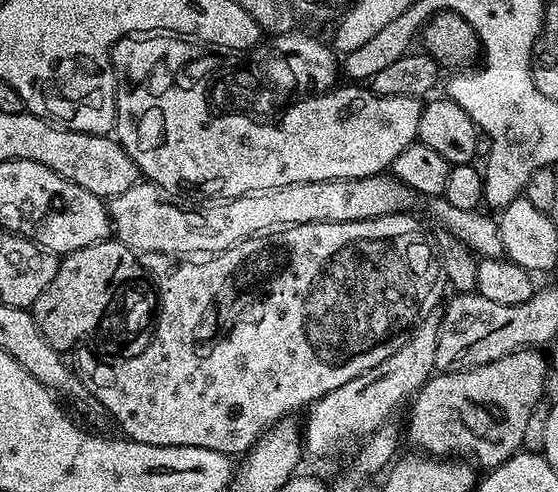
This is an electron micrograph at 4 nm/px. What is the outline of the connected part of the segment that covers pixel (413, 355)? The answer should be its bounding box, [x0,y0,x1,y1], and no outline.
[301,313,439,458]

